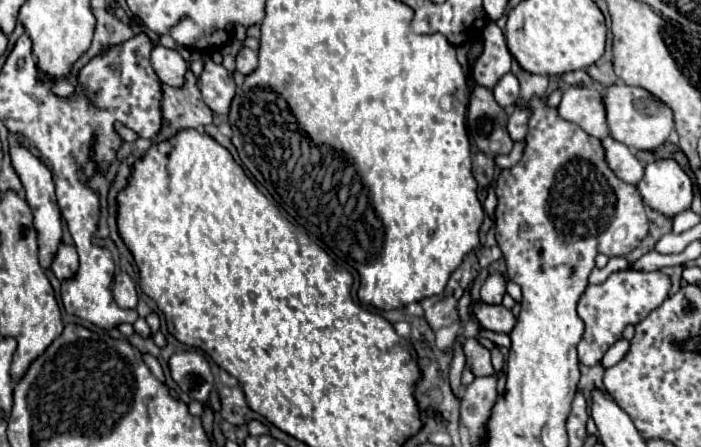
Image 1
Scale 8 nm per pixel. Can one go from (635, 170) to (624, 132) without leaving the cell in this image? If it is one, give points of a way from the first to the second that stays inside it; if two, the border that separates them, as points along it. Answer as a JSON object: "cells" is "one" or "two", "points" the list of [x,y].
{"cells":"two","points":[[610,135],[613,138],[616,138],[619,142],[625,144],[625,146],[628,146],[630,149],[632,149],[632,151],[637,153]]}

